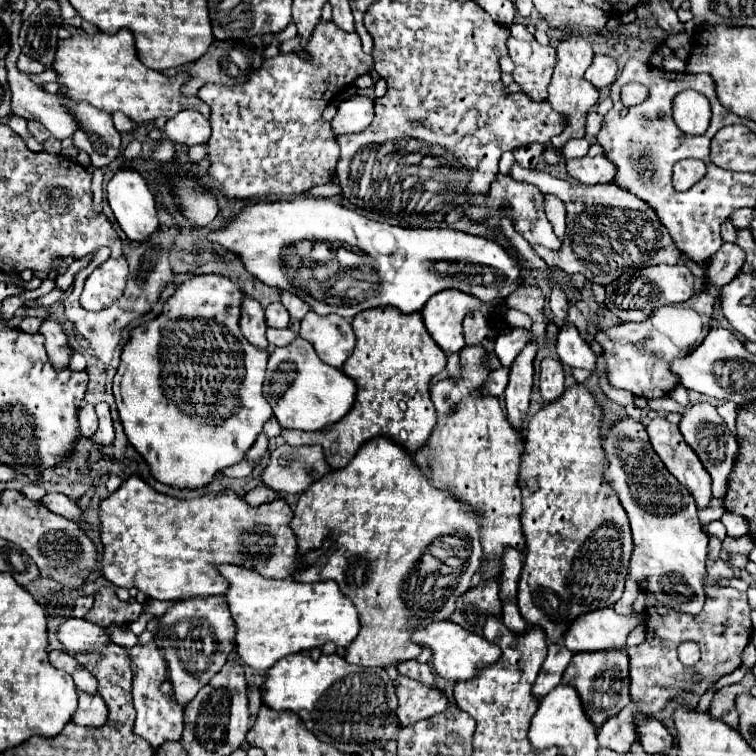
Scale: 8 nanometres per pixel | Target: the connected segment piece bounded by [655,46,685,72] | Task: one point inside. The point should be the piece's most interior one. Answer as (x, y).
(672, 64)

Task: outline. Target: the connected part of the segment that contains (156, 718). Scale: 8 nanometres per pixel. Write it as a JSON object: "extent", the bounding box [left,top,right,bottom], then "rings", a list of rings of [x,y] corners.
{"extent":[127,642,185,750],"rings":[[[155,642],[135,644],[133,648],[127,648],[127,654],[131,658],[131,670],[133,670],[133,702],[137,710],[133,728],[135,734],[147,740],[155,750],[163,742],[179,742],[185,726],[185,706],[179,706],[173,696],[167,698],[165,694],[159,694],[159,686],[167,680],[167,664],[159,654],[159,648],[155,646]]]}

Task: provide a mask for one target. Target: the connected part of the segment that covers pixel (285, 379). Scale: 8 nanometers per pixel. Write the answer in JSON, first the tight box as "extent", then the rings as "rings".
{"extent":[263,338,357,430],"rings":[[[295,338],[283,348],[273,348],[267,362],[267,374],[263,384],[263,396],[273,408],[275,418],[283,428],[289,430],[321,430],[343,418],[355,400],[357,386],[341,370],[323,364],[313,346]]]}

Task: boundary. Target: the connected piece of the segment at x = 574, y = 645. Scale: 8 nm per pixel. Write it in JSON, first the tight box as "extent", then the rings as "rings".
{"extent":[563,608,641,652],"rings":[[[613,608],[593,610],[577,618],[567,630],[563,644],[573,652],[625,650],[627,634],[641,622],[635,616],[619,616]]]}

